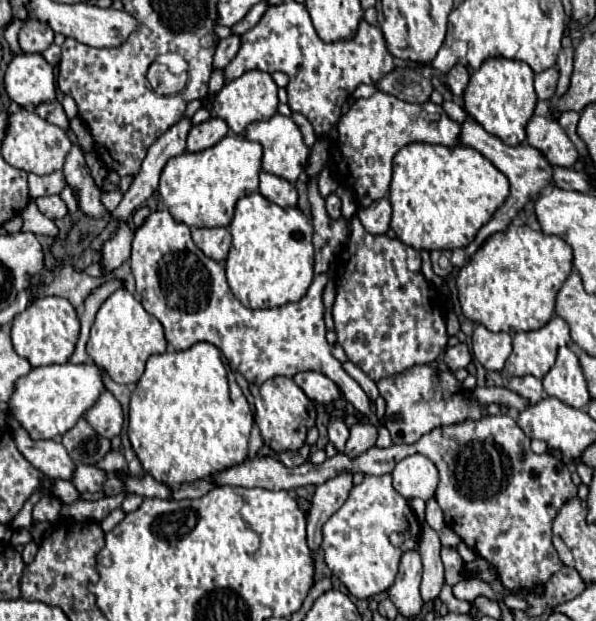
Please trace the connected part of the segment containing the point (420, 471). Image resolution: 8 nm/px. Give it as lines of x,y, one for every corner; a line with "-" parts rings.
409,455
391,473
393,487
405,499
431,499
437,489
437,467
423,455

